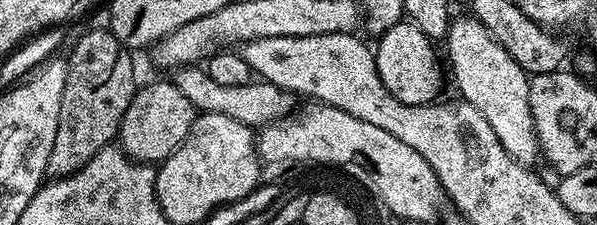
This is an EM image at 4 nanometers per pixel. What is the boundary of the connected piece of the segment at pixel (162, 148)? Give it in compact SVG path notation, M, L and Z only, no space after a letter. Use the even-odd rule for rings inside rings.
M169 79L154 80L137 89L124 110L124 118L118 127L117 143L132 160L151 166L168 159L185 141L185 136L192 130L196 111L188 102L183 91Z

